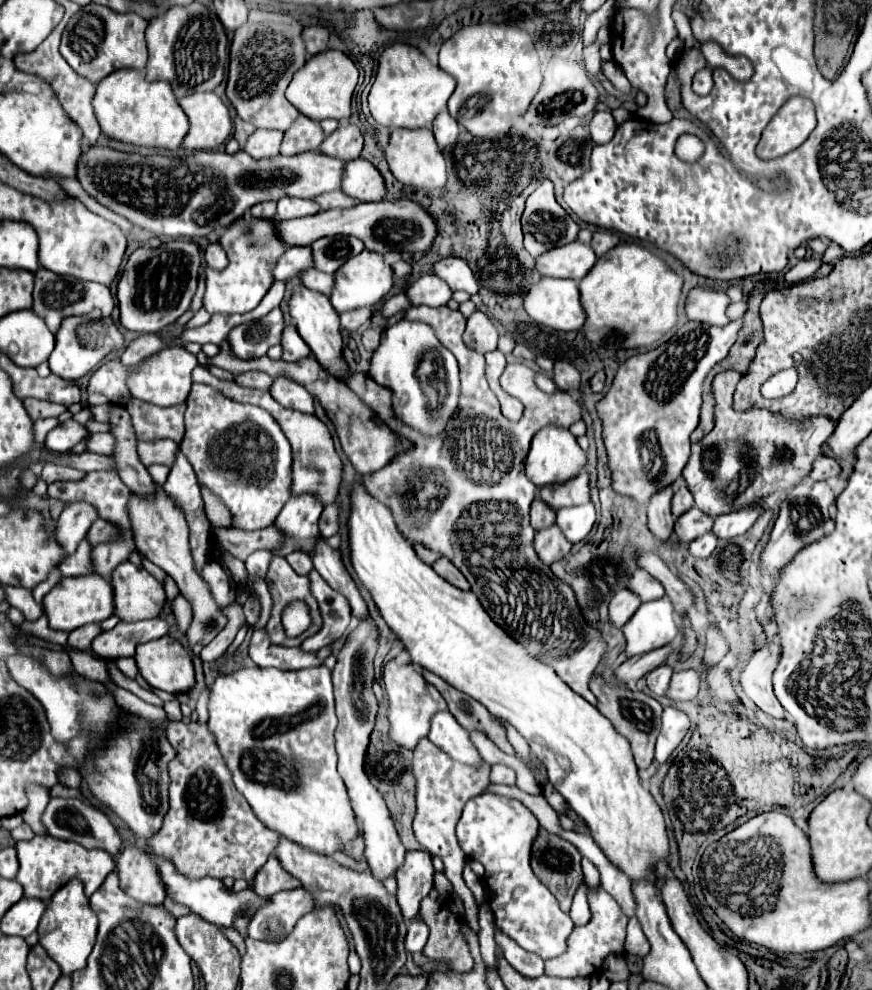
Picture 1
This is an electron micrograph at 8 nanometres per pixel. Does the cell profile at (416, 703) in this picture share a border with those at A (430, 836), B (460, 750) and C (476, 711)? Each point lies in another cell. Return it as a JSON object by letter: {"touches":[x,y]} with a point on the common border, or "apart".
{"A":{"touches":[418,742]},"B":{"touches":[432,717]},"C":{"touches":[434,687]}}

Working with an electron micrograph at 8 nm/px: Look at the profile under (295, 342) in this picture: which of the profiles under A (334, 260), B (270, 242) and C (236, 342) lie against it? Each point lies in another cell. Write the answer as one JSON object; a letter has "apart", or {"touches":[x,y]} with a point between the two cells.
{"A":"apart","B":"apart","C":{"touches":[281,334]}}

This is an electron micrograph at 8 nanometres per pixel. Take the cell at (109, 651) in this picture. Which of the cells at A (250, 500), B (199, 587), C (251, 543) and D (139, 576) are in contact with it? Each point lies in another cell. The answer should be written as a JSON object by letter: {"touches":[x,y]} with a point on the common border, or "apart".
{"A":"apart","B":"apart","C":"apart","D":{"touches":[139,620]}}

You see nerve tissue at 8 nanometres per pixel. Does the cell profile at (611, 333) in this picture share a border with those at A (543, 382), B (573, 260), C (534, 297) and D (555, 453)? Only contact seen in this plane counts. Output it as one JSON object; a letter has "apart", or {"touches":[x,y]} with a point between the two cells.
{"A":"apart","B":{"touches":[588,271]},"C":{"touches":[581,304]},"D":"apart"}

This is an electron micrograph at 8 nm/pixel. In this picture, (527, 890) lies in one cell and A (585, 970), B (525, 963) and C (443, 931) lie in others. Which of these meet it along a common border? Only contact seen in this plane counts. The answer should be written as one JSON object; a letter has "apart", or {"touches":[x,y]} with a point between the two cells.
{"A":{"touches":[564,949]},"B":{"touches":[518,943]},"C":"apart"}

